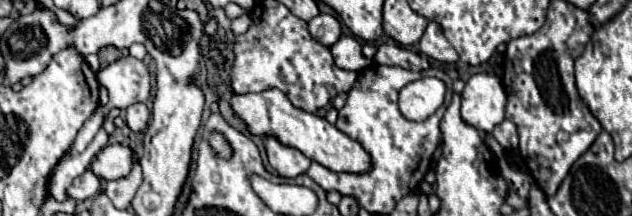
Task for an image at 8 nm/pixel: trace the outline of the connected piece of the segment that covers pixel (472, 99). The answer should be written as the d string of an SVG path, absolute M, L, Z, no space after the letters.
M473 75L461 93L461 117L479 133L491 133L505 119L507 95L497 75Z

